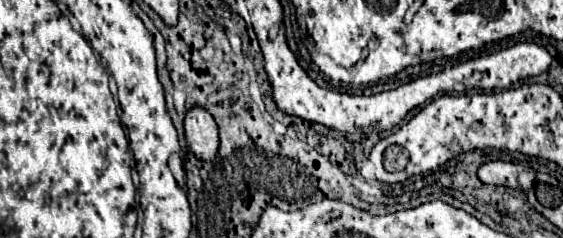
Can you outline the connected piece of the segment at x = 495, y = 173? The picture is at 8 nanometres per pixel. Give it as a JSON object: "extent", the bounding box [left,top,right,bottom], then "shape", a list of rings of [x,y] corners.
{"extent":[478,160,522,188],"shape":[[[502,160],[486,162],[478,170],[478,178],[484,184],[494,184],[494,186],[502,184],[502,186],[508,186],[508,188],[522,188],[518,184],[518,168],[512,162],[502,162]]]}

